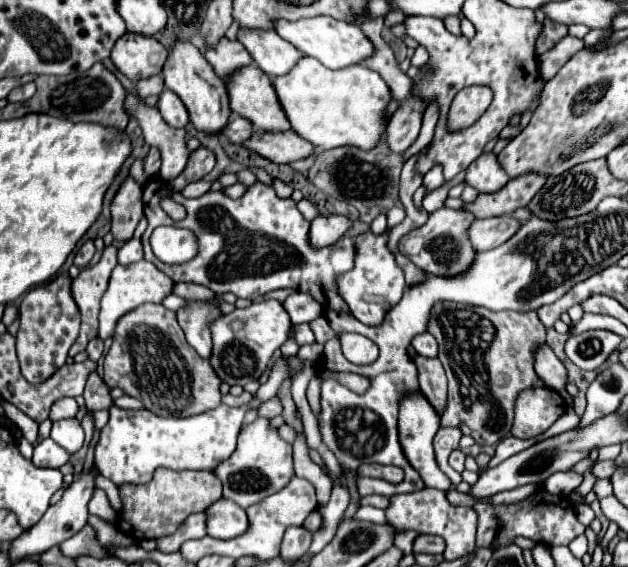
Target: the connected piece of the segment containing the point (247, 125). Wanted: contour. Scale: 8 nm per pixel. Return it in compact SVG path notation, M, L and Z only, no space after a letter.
M233 114L231 122L227 124L227 128L221 134L227 136L235 144L243 144L247 138L251 138L253 132L255 132L255 128L251 126L251 122L247 122L247 118Z

